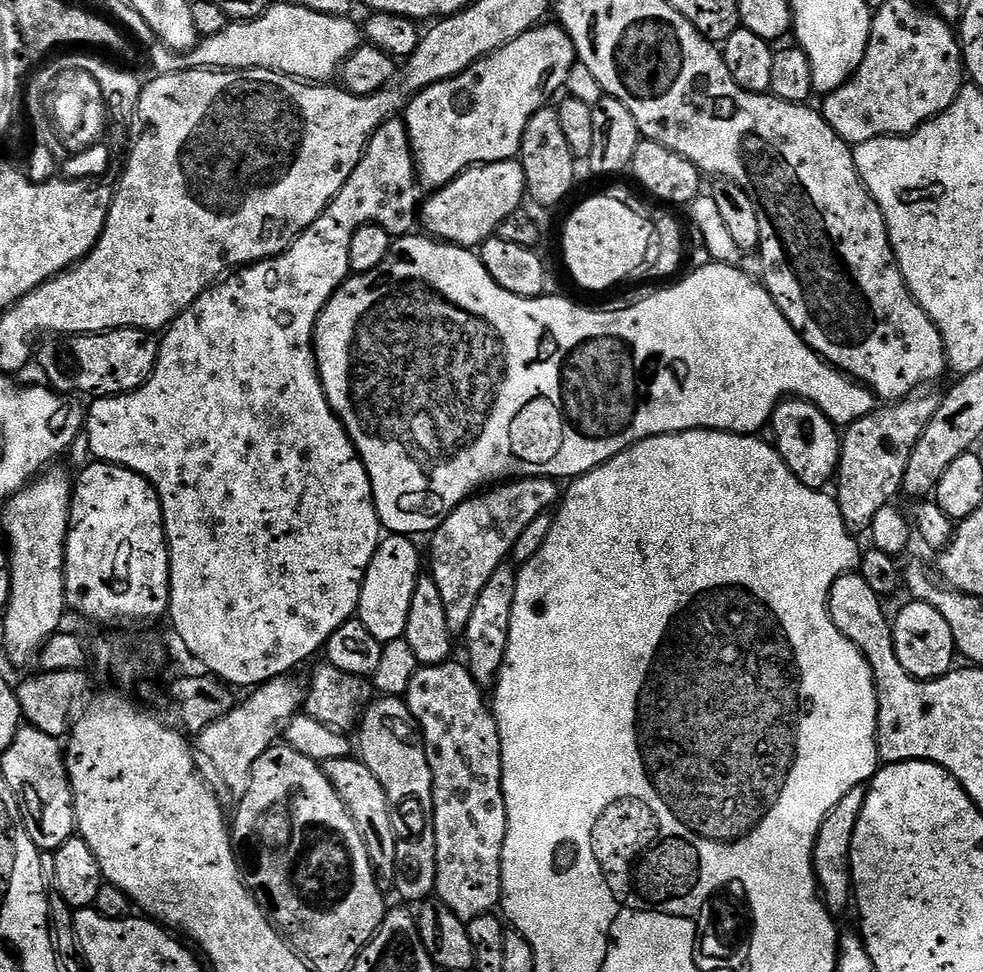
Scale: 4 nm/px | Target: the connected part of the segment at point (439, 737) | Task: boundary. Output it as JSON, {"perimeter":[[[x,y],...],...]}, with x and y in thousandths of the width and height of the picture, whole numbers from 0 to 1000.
{"perimeter":[[[456,678],[453,683],[432,683],[424,686],[421,694],[417,698],[414,710],[409,717],[414,724],[417,735],[427,748],[427,754],[431,760],[431,771],[433,772],[433,784],[437,784],[437,796],[439,797],[439,853],[437,859],[439,865],[444,867],[444,917],[443,925],[452,930],[470,948],[478,948],[487,942],[495,942],[502,937],[501,934],[510,929],[513,913],[511,912],[511,874],[515,866],[515,854],[517,853],[517,838],[515,837],[515,821],[513,820],[513,810],[511,809],[511,767],[509,766],[509,752],[505,746],[505,739],[502,729],[492,721],[493,713],[490,711],[484,699],[478,693],[475,682],[463,683],[463,678]]]}

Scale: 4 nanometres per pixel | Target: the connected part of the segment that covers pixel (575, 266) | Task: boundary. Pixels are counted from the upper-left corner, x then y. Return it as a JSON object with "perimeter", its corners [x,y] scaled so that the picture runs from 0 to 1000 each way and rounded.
{"perimeter":[[[602,202],[574,230],[574,272],[598,300],[614,300],[652,279],[665,246],[660,223],[623,202]]]}

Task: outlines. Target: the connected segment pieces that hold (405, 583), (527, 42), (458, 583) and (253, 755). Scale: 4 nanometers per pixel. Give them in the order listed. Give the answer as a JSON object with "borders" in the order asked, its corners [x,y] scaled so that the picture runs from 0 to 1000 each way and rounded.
{"borders":[[[[395,549],[390,552],[372,586],[372,595],[366,608],[364,637],[387,664],[408,657],[413,648],[413,636],[417,634],[417,615],[421,615],[421,603],[429,592],[424,557],[414,551]]],[[[554,23],[531,35],[531,39],[523,39],[523,43],[503,51],[468,78],[451,82],[422,96],[414,104],[409,122],[415,129],[426,192],[431,195],[452,193],[463,181],[483,170],[528,162],[535,126],[539,126],[541,118],[561,104],[557,102],[569,91],[571,94],[577,87],[580,72],[587,65],[586,48],[576,31],[569,24]]],[[[535,490],[497,501],[470,515],[438,548],[437,592],[450,610],[450,623],[454,623],[459,652],[471,653],[482,619],[486,619],[486,611],[490,611],[498,591],[518,575],[521,563],[527,558],[527,549],[531,549],[547,529],[558,526],[571,513],[572,506],[566,503],[566,498],[565,493],[555,490]]],[[[297,693],[284,695],[255,709],[249,715],[252,717],[245,719],[240,727],[234,730],[234,735],[222,739],[222,743],[210,747],[210,751],[201,754],[202,777],[208,777],[216,785],[221,800],[232,810],[237,824],[242,825],[250,817],[258,784],[262,784],[269,773],[286,760],[290,744],[306,731],[307,704],[299,697]]]]}

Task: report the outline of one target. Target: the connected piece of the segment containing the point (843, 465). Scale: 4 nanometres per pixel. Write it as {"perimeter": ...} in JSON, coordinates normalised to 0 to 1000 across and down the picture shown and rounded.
{"perimeter":[[[933,401],[919,412],[893,418],[881,430],[862,437],[855,454],[855,479],[848,491],[848,509],[852,525],[857,525],[857,537],[868,549],[886,548],[893,525],[908,517],[907,510],[916,510],[920,501],[922,479],[926,479],[926,467],[938,451],[938,442],[946,438],[946,430],[954,426],[957,404]]]}

